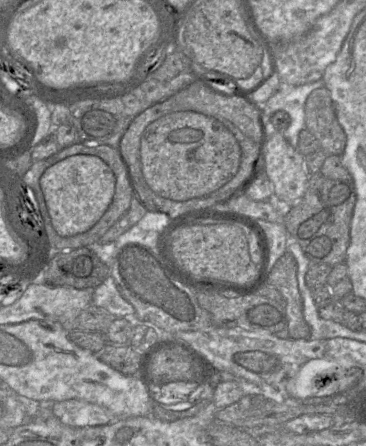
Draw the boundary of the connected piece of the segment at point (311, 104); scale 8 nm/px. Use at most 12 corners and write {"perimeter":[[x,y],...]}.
{"perimeter":[[326,87],[305,102],[305,125],[327,155],[346,134]]}

